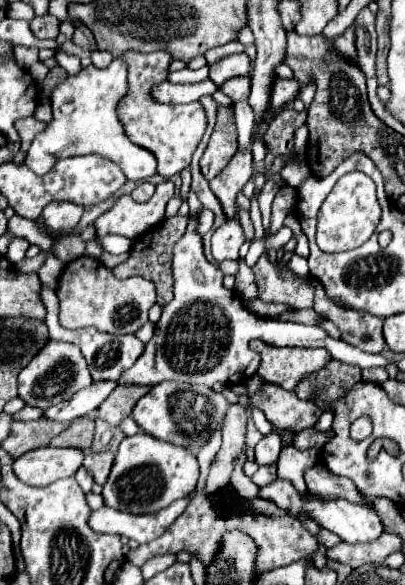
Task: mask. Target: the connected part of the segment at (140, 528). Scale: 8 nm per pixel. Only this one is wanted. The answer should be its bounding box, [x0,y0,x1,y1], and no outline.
[89,490,195,544]

